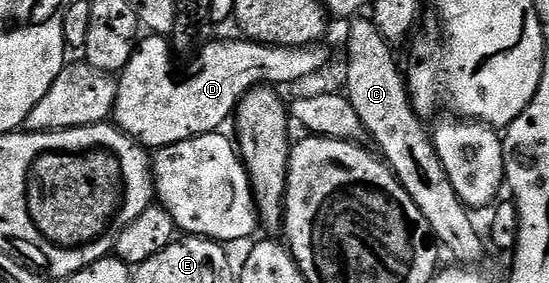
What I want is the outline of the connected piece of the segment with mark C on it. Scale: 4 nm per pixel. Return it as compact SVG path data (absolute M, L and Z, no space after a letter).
M367 16L354 17L350 21L347 34L347 66L344 69L345 95L355 108L357 115L361 118L364 128L370 135L370 139L379 146L378 151L385 159L385 163L391 167L399 185L413 198L417 210L425 214L425 222L429 222L432 237L440 245L447 244L447 248L456 256L458 263L463 266L478 265L478 260L483 256L483 240L471 221L472 213L466 204L461 202L457 190L453 190L453 182L449 182L449 174L445 174L445 166L441 166L441 158L435 150L434 141L431 139L429 130L418 112L411 104L410 92L401 68L393 56L392 45L385 40L380 31L377 30L374 21Z

